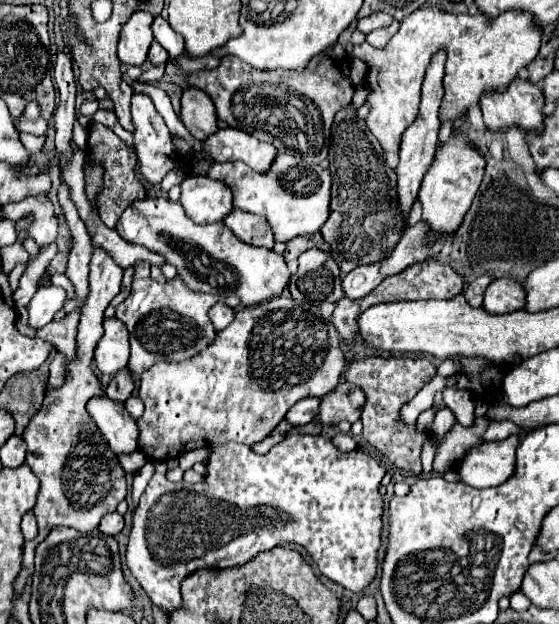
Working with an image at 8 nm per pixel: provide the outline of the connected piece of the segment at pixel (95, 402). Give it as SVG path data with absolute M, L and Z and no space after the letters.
M100 395L88 401L86 411L114 453L130 453L138 449L136 421L130 417L122 403Z

